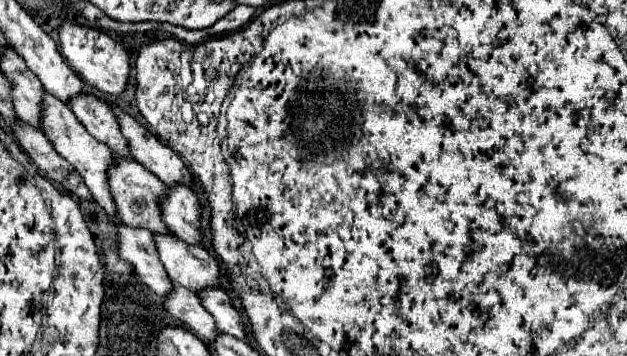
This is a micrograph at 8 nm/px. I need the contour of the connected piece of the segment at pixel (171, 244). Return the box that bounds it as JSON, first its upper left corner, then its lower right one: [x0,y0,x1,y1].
[154,235,220,293]

